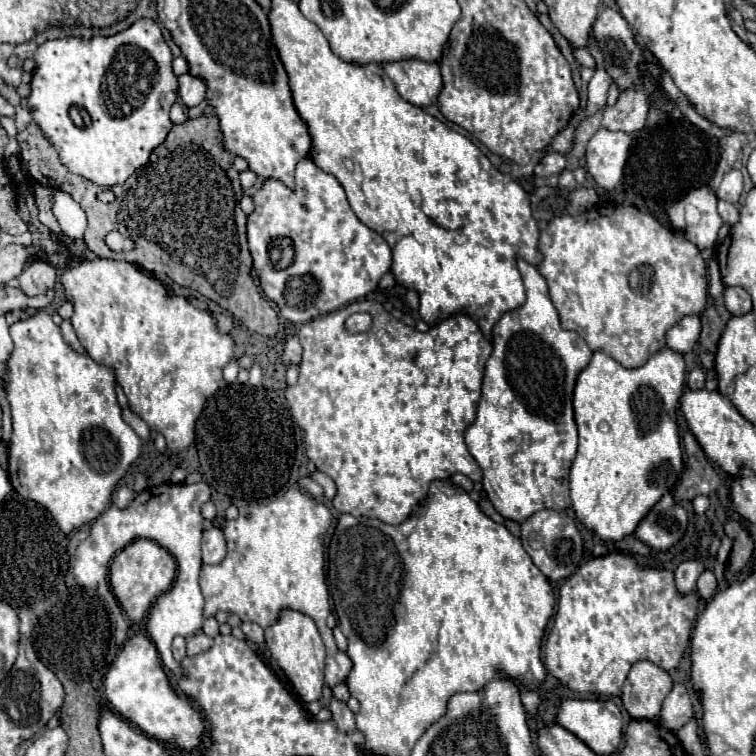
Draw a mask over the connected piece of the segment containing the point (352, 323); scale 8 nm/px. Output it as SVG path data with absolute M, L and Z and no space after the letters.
M352 314L346 322L346 328L348 332L366 332L370 328L372 320L368 314Z

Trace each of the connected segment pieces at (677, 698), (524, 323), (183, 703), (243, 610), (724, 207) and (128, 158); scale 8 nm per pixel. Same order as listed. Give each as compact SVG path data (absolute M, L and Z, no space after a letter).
M674 684L672 692L666 696L662 704L662 716L660 716L662 724L668 730L678 732L684 724L690 722L692 716L694 716L694 710L692 710L692 700L688 690L682 684Z
M518 260L518 270L526 288L526 304L506 312L494 326L494 350L484 366L482 378L482 396L476 410L476 420L466 428L464 440L470 454L480 464L484 478L482 486L496 508L506 520L522 524L530 514L538 510L558 510L564 512L570 508L568 490L568 470L576 454L578 432L574 422L572 396L578 374L588 366L592 350L588 344L570 330L560 326L558 312L548 294L546 280L538 268Z
M134 632L116 656L104 678L104 700L116 714L138 726L144 734L158 738L180 752L198 750L206 738L206 720L200 710L184 694L176 694L162 668L156 646L142 632Z
M290 488L282 498L276 497L267 504L251 502L242 506L240 516L224 526L228 554L220 564L202 568L200 590L206 618L224 610L238 614L242 622L256 622L266 628L286 608L310 616L326 646L326 684L334 688L346 680L352 662L346 652L338 650L332 630L324 628L330 614L330 600L324 578L322 542L330 524L330 510L300 488Z
M718 200L718 214L722 216L722 220L728 224L728 226L734 226L738 222L738 208L726 200Z
M142 18L128 30L110 38L84 40L72 36L46 42L36 50L34 60L36 70L30 82L28 110L70 172L106 188L124 184L128 176L148 162L152 150L166 140L172 128L168 114L176 102L178 82L172 72L172 52L154 20Z

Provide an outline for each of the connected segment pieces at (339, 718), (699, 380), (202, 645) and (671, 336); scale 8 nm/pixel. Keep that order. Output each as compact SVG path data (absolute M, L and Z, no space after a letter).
M332 696L328 708L330 708L330 712L332 712L332 720L336 722L338 730L342 730L342 732L352 732L352 730L356 730L354 714L352 714L350 708L346 706L346 702L340 702L340 700L336 700L336 698Z
M694 368L688 374L688 388L692 388L692 390L702 390L704 388L704 372L702 372L702 368Z
M196 632L194 636L188 636L186 638L188 656L196 656L200 652L206 652L206 650L210 650L210 646L212 646L212 638L206 636L204 632Z
M686 316L684 320L680 320L668 334L666 334L666 342L670 346L670 350L678 352L678 354L686 354L694 348L694 344L698 342L698 334L700 334L700 318L698 316Z

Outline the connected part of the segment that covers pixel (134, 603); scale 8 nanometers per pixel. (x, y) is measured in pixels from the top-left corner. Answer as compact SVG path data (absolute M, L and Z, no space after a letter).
M138 538L114 556L110 566L110 584L114 588L120 606L124 608L126 616L134 624L134 630L142 626L142 620L146 618L152 602L172 586L174 576L176 576L174 558L168 554L168 550L158 546L154 540Z

